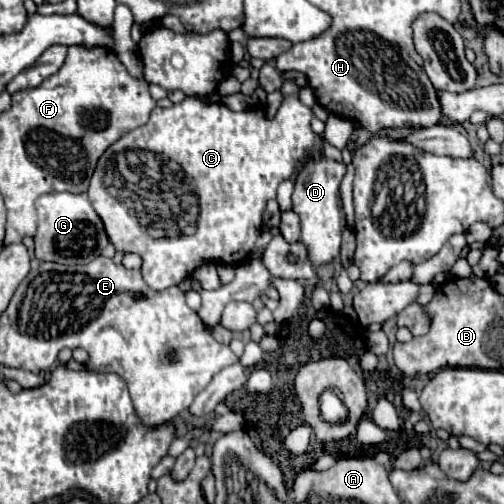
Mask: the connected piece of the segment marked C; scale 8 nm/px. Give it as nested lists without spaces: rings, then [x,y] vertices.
[[[284,79],[280,91],[282,105],[272,121],[266,119],[262,107],[236,113],[224,103],[206,103],[202,97],[186,97],[168,109],[156,107],[144,127],[120,137],[100,157],[88,199],[104,221],[110,243],[118,251],[142,255],[142,273],[152,289],[162,291],[180,283],[202,263],[240,267],[250,259],[262,229],[266,201],[276,197],[278,183],[292,177],[296,163],[308,155],[316,139],[310,129],[312,111],[298,99],[300,85],[294,79]]]

